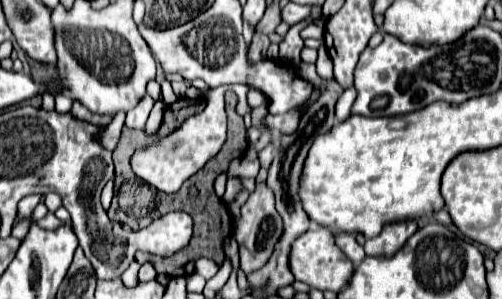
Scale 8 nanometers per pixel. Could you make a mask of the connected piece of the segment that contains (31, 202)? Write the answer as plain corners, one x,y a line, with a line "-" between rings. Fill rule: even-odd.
32,194
32,196
22,198
18,203
18,216
20,216
20,220
28,220
28,216
32,214
32,210
36,208
38,202
40,202
40,194

